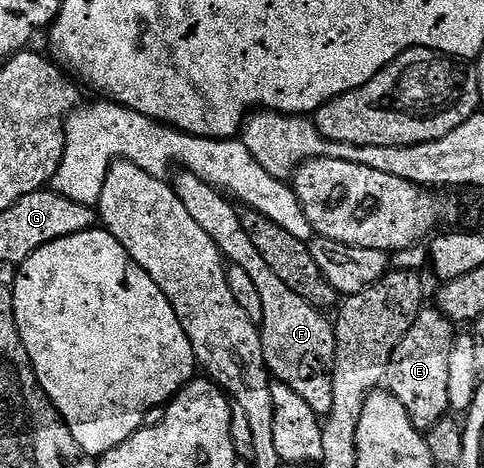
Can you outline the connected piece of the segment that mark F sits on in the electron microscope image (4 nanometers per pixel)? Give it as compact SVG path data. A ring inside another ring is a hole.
M179 172L173 178L175 194L185 204L185 209L201 229L217 244L223 253L224 259L230 265L245 268L245 273L253 280L257 292L261 296L263 321L258 323L261 336L263 359L274 381L283 382L313 412L320 416L331 413L333 408L333 371L335 368L335 328L326 318L326 313L320 312L316 307L310 306L293 288L288 288L283 281L273 273L273 268L265 264L265 256L249 240L249 232L239 219L239 210L233 205L228 195L210 186L196 174Z

